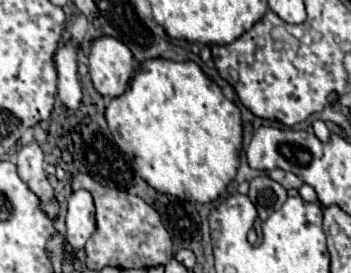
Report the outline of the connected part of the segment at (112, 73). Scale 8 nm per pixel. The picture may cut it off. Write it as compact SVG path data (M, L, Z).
M99 37L89 53L89 77L105 99L121 97L133 75L131 51L113 37Z

